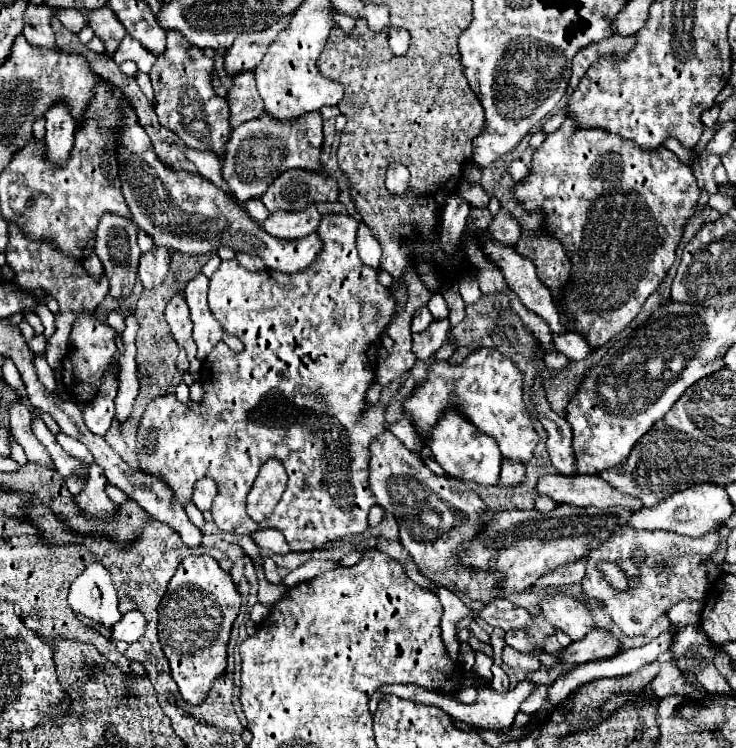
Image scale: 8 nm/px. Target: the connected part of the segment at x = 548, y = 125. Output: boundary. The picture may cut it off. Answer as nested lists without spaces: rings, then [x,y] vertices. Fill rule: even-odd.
[[[563,107],[563,109],[559,109],[551,119],[547,119],[545,121],[545,125],[543,125],[543,131],[545,133],[553,133],[553,131],[557,131],[559,127],[561,127],[561,123],[565,121],[569,117],[569,111],[567,111],[567,107]]]

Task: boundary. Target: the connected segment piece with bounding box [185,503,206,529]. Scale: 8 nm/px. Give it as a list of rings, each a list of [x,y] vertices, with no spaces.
[[[188,503],[185,506],[185,511],[195,526],[201,529],[205,525],[206,522],[203,518],[202,512],[199,511],[193,503]]]

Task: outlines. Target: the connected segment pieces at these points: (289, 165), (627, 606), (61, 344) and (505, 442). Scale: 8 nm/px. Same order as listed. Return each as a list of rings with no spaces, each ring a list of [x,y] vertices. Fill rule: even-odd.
[[[269,113],[247,121],[231,131],[227,153],[223,159],[223,177],[241,203],[259,199],[279,173],[289,169],[309,169],[321,173],[321,143],[323,143],[321,113],[307,113],[295,121],[279,121]]]
[[[625,525],[611,535],[611,541],[605,541],[603,547],[589,553],[587,575],[581,581],[585,595],[599,599],[603,609],[613,617],[613,621],[619,625],[619,629],[625,635],[629,637],[641,635],[657,621],[657,617],[665,615],[677,601],[695,599],[703,603],[709,591],[709,581],[701,559],[709,557],[715,551],[717,541],[719,541],[719,531],[707,533],[707,537],[701,537],[701,539],[693,539],[693,537],[683,537],[669,531],[637,531]],[[635,547],[641,547],[647,555],[647,559],[639,565],[641,577],[639,581],[629,581],[631,589],[627,593],[619,593],[603,579],[597,567],[603,561],[617,563],[619,559],[631,559],[631,551]]]
[[[9,227],[9,245],[7,245],[7,265],[13,269],[15,277],[13,277],[13,283],[17,287],[21,287],[23,291],[43,291],[51,297],[55,297],[59,301],[59,317],[55,317],[55,325],[57,325],[57,331],[53,333],[53,337],[49,339],[49,345],[47,345],[47,363],[57,369],[61,363],[59,359],[67,353],[67,339],[69,339],[69,333],[71,333],[71,325],[75,323],[75,319],[83,313],[95,313],[97,305],[105,299],[107,295],[107,277],[103,275],[101,281],[95,281],[85,269],[81,263],[77,261],[71,261],[71,257],[63,257],[61,253],[55,253],[55,249],[51,249],[51,245],[41,245],[39,241],[27,241],[23,237],[23,233],[19,233],[13,227]]]
[[[483,347],[457,365],[449,361],[429,365],[423,383],[413,387],[403,403],[403,411],[411,417],[415,431],[425,443],[431,439],[431,429],[447,409],[459,411],[481,433],[493,437],[503,453],[503,459],[513,459],[527,465],[533,457],[539,435],[523,401],[523,371],[499,351]]]

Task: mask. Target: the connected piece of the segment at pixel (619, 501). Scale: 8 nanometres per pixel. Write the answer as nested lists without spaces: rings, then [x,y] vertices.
[[[547,475],[537,483],[537,493],[547,495],[559,503],[571,503],[579,507],[593,505],[599,511],[607,507],[621,507],[627,511],[639,511],[643,501],[613,489],[605,479],[597,475]]]

